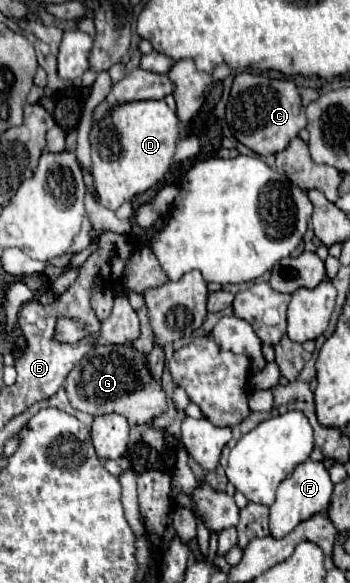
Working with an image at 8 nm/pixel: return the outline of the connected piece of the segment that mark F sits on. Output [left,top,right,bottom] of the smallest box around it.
[270,460,334,538]

